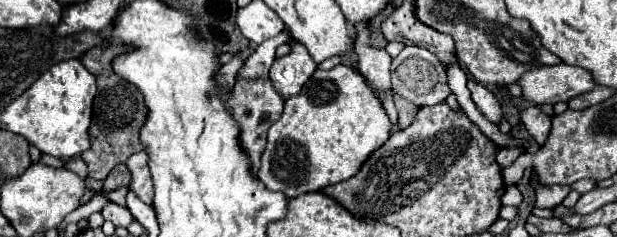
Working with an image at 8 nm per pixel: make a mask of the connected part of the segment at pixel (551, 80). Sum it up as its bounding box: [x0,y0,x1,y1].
[518,64,598,106]

